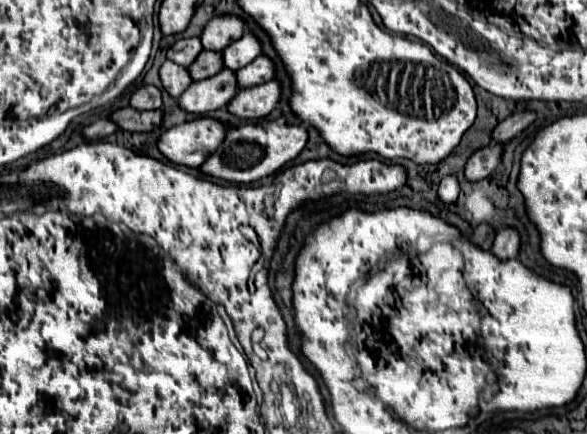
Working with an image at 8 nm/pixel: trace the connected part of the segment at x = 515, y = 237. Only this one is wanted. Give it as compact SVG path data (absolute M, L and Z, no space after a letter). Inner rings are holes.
M511 226L503 228L497 232L495 236L495 244L493 244L493 252L499 256L499 258L515 258L519 254L519 232Z

